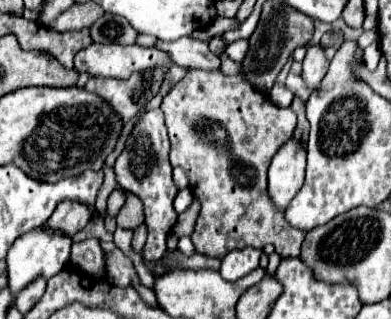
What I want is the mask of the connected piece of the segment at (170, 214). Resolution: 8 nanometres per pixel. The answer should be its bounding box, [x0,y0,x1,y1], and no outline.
[115,111,177,261]

